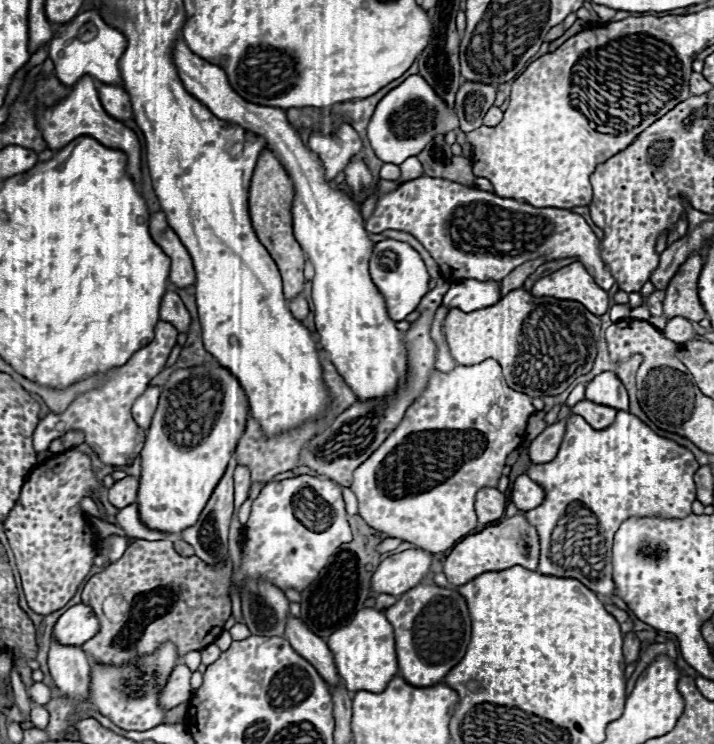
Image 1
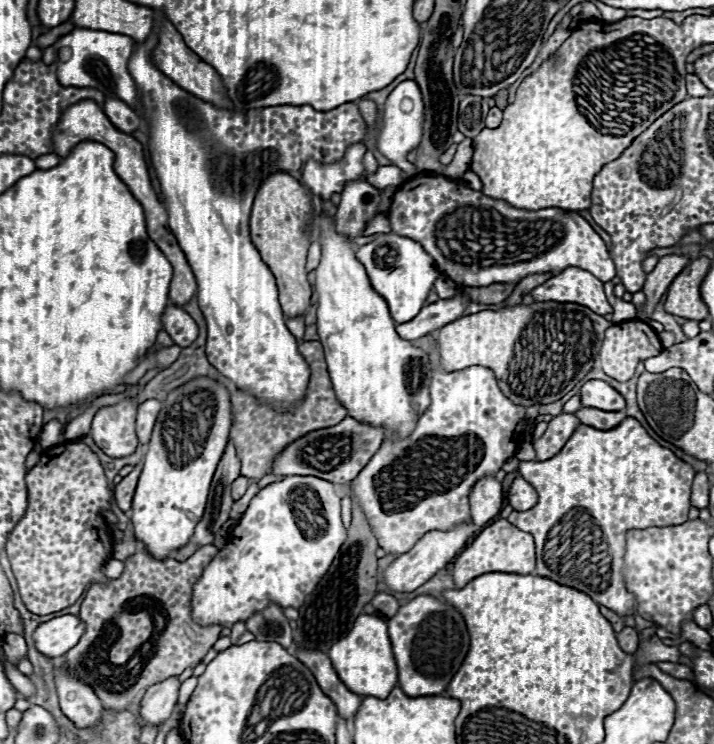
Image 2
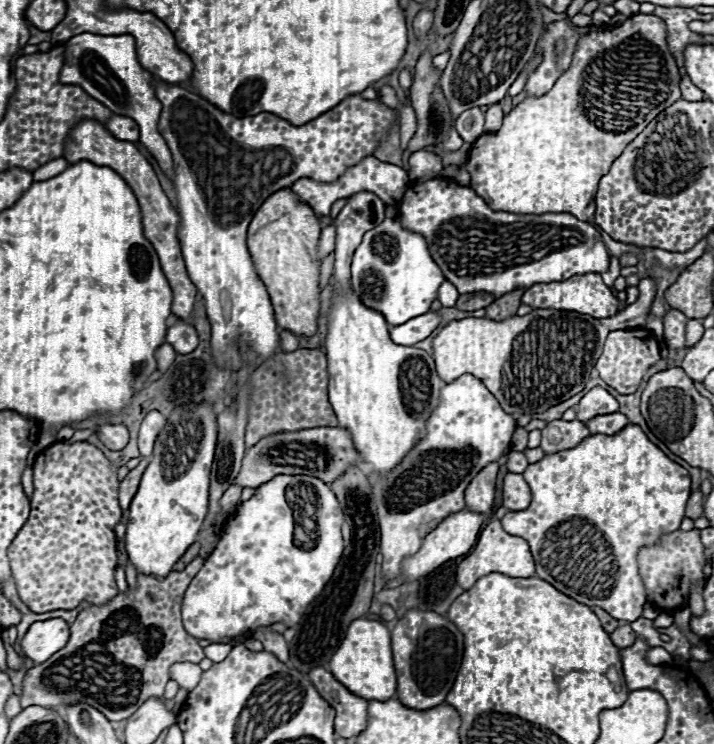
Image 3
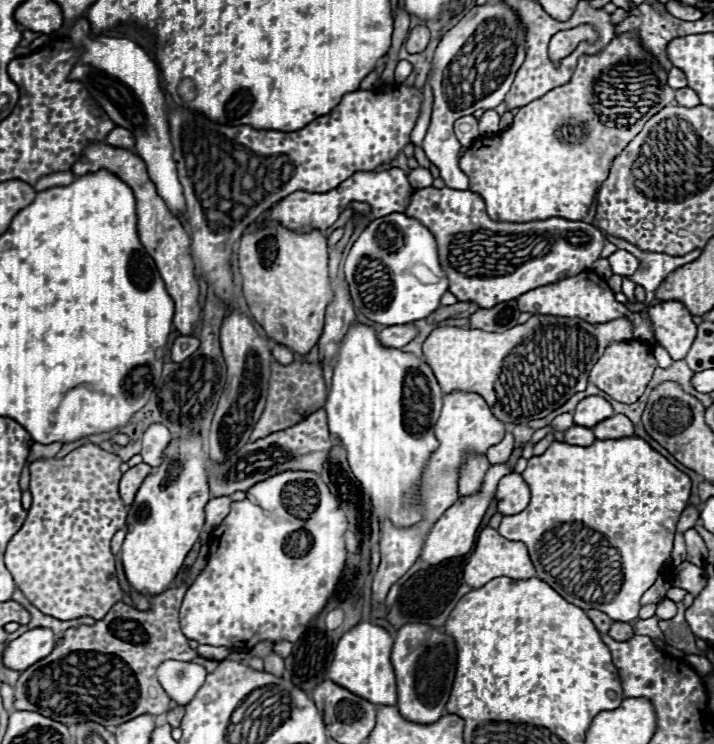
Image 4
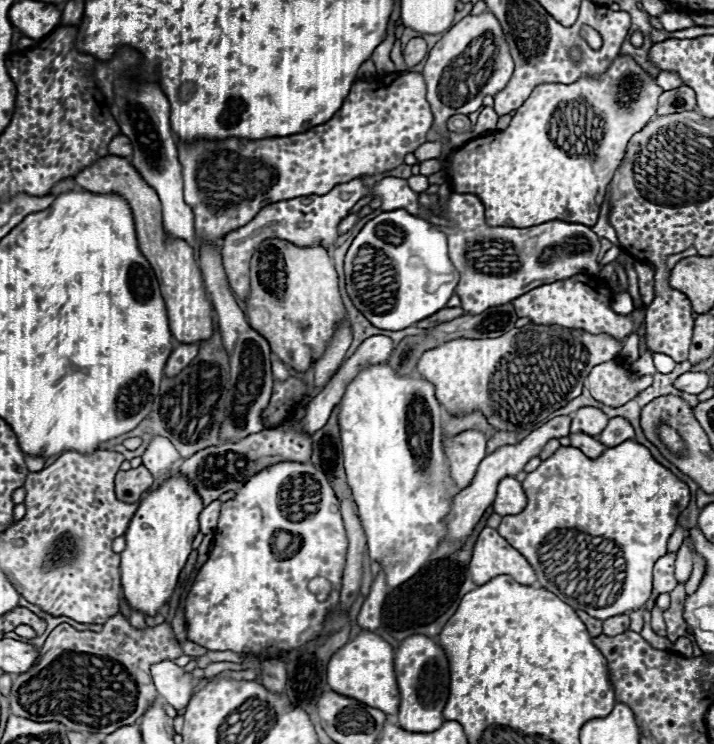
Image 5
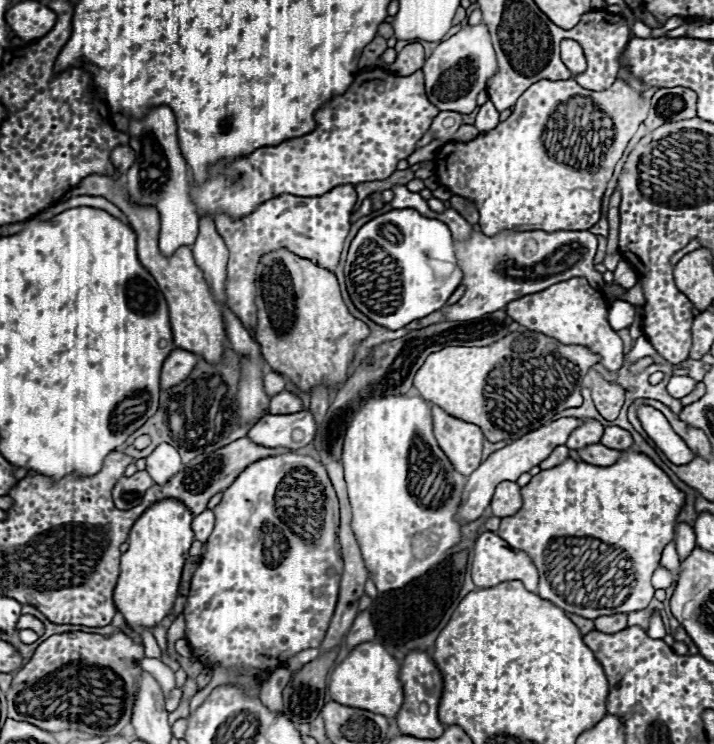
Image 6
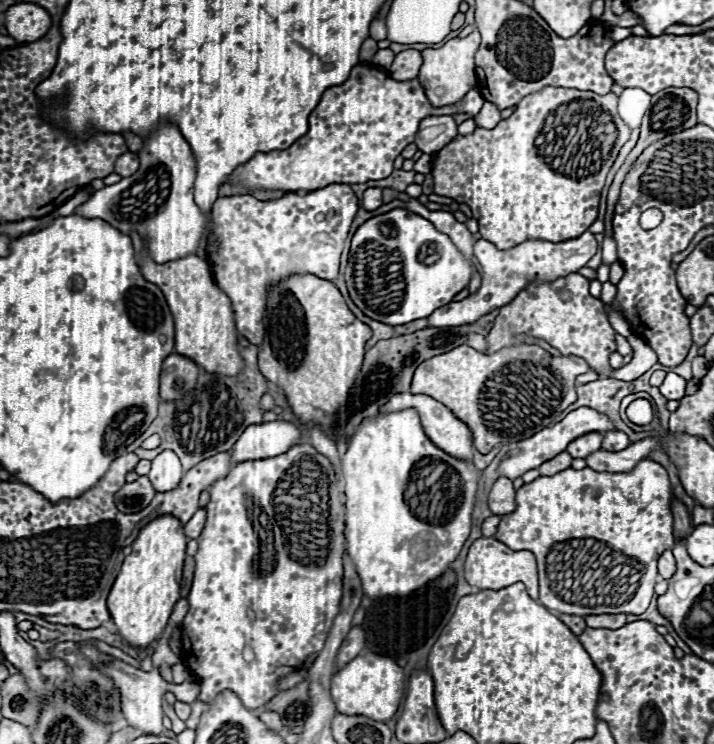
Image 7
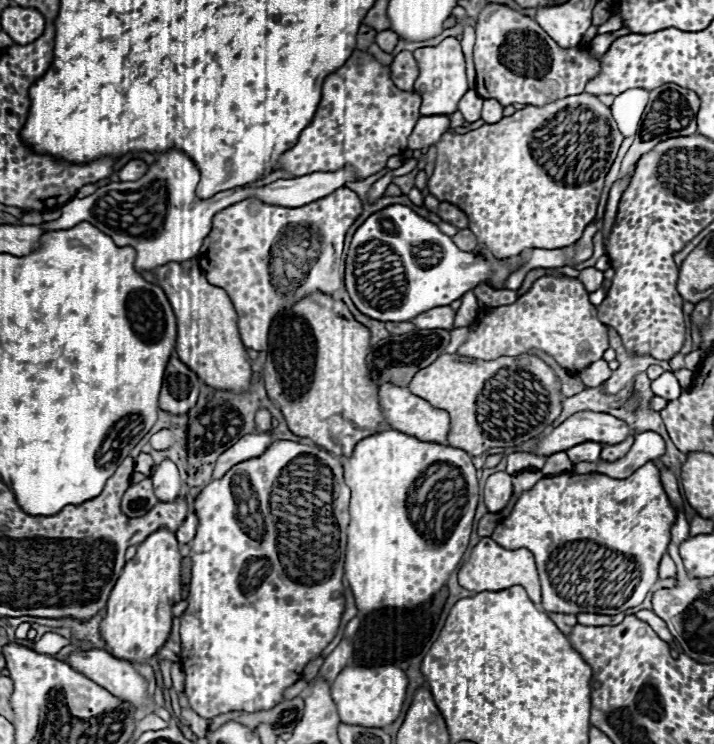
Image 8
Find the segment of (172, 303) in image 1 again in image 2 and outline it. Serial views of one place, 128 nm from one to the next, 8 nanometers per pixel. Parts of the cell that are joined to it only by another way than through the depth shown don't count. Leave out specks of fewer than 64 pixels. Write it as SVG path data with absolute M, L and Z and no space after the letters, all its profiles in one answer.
M176 304L166 306L162 314L162 326L172 336L174 344L182 348L190 346L198 336L198 326L192 320L192 316L182 306L176 306Z

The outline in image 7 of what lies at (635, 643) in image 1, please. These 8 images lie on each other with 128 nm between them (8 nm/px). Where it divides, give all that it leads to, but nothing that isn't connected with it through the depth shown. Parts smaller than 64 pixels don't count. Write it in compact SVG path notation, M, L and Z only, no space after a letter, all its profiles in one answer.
M590 614L586 618L586 624L590 628L622 628L626 624L624 614Z

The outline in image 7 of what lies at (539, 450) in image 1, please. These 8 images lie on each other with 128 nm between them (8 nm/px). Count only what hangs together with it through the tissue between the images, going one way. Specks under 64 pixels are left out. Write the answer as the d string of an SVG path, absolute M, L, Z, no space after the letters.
M650 436L650 438L630 444L626 450L620 450L620 452L608 452L608 450L600 448L586 456L586 464L598 472L628 472L640 460L644 460L650 450L654 450L658 446L660 446L658 438Z

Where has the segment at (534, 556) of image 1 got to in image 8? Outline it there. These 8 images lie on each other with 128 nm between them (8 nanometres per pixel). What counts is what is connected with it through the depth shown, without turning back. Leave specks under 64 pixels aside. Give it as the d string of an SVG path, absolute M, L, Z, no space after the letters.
M482 538L470 552L470 558L458 572L460 586L472 592L496 592L496 590L506 590L510 586L524 586L530 600L534 604L540 604L540 582L538 582L538 572L534 564L532 552L526 548L520 550L506 550L498 546L492 538Z

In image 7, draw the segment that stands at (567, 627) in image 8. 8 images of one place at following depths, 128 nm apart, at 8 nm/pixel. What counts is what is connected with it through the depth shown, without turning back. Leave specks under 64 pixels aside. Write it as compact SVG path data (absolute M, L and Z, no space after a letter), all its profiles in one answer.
M558 614L558 618L576 634L576 636L580 636L580 632L584 632L584 628L586 628L586 620L584 618L580 618L580 616L570 616L570 614Z

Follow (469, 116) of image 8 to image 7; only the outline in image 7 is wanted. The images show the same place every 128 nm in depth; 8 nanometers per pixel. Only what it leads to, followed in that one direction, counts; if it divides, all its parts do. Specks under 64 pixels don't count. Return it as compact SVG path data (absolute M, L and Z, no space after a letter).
M358 64L352 68L342 86L332 86L322 94L320 104L310 114L310 130L290 148L280 152L258 152L248 164L236 168L224 184L242 184L246 190L284 190L284 192L314 192L328 184L362 184L368 180L388 178L394 170L394 160L414 142L416 128L424 116L468 113L474 117L482 108L484 98L472 90L462 108L444 106L432 108L418 80L398 82L384 70Z

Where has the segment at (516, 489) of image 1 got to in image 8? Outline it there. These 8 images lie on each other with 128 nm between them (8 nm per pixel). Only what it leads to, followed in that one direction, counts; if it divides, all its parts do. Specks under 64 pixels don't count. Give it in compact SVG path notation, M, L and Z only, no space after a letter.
M496 472L488 478L484 488L484 500L490 512L500 512L512 498L512 476L506 472Z

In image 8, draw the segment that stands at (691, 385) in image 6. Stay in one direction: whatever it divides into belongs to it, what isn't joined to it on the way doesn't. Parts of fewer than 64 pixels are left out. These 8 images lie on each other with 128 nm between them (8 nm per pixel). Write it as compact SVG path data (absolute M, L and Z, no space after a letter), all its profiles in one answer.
M664 372L660 378L652 380L652 390L656 396L662 396L666 400L676 400L676 396L680 396L682 392L674 372Z

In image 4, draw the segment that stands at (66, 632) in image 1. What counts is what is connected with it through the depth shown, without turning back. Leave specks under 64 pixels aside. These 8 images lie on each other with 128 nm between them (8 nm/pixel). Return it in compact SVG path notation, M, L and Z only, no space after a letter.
M50 628L28 630L8 644L8 648L2 654L2 660L8 668L22 672L24 668L36 664L36 660L48 656L48 652L56 648L56 640L58 636Z

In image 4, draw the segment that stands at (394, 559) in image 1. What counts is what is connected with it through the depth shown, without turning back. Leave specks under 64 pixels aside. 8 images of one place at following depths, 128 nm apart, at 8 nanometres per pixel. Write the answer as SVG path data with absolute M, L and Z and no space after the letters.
M492 464L490 470L486 472L486 478L484 478L484 484L482 484L482 492L476 494L476 496L460 496L458 502L454 506L450 506L440 516L440 520L432 526L430 534L426 536L426 544L424 544L424 550L422 550L422 562L438 564L438 562L448 560L448 558L464 556L464 554L468 554L472 550L474 540L476 540L476 530L478 530L478 526L480 526L482 518L484 518L484 512L486 512L490 500L494 498L496 484L506 474L510 474L508 464Z

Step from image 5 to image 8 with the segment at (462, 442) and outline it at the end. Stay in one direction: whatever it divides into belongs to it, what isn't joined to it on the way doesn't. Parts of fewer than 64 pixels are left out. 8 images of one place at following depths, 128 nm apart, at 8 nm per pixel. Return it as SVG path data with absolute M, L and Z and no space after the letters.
M382 384L380 386L380 408L384 412L386 422L396 428L402 430L406 434L416 436L418 440L432 440L438 444L448 444L448 432L450 432L450 416L446 410L442 408L434 408L432 404L428 404L428 400L410 394L408 388L400 388L394 384Z

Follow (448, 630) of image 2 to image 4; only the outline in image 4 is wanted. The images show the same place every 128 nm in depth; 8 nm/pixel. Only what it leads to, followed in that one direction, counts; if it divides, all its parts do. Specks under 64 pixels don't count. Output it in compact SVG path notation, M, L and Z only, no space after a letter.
M404 624L404 628L398 630L394 648L392 648L392 666L396 670L398 680L398 708L400 714L412 722L418 724L432 724L444 714L444 706L448 702L454 672L456 672L456 644L454 638L446 632L440 632L438 628L428 628L428 624Z

